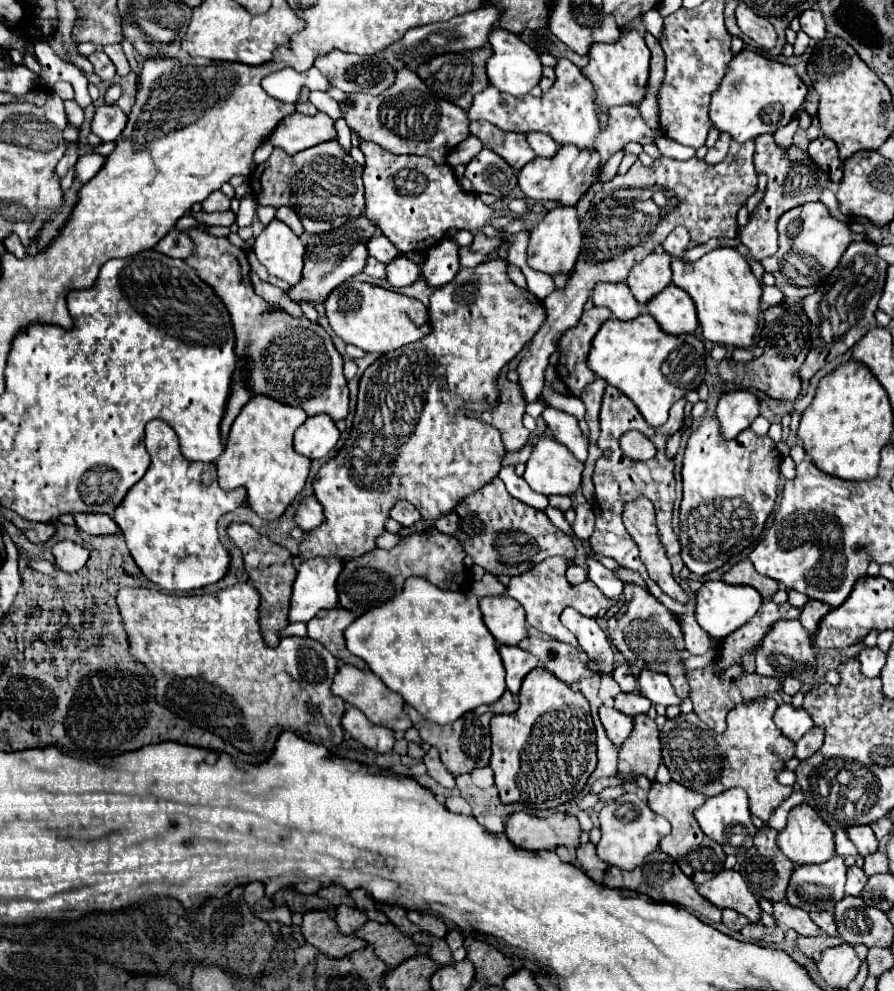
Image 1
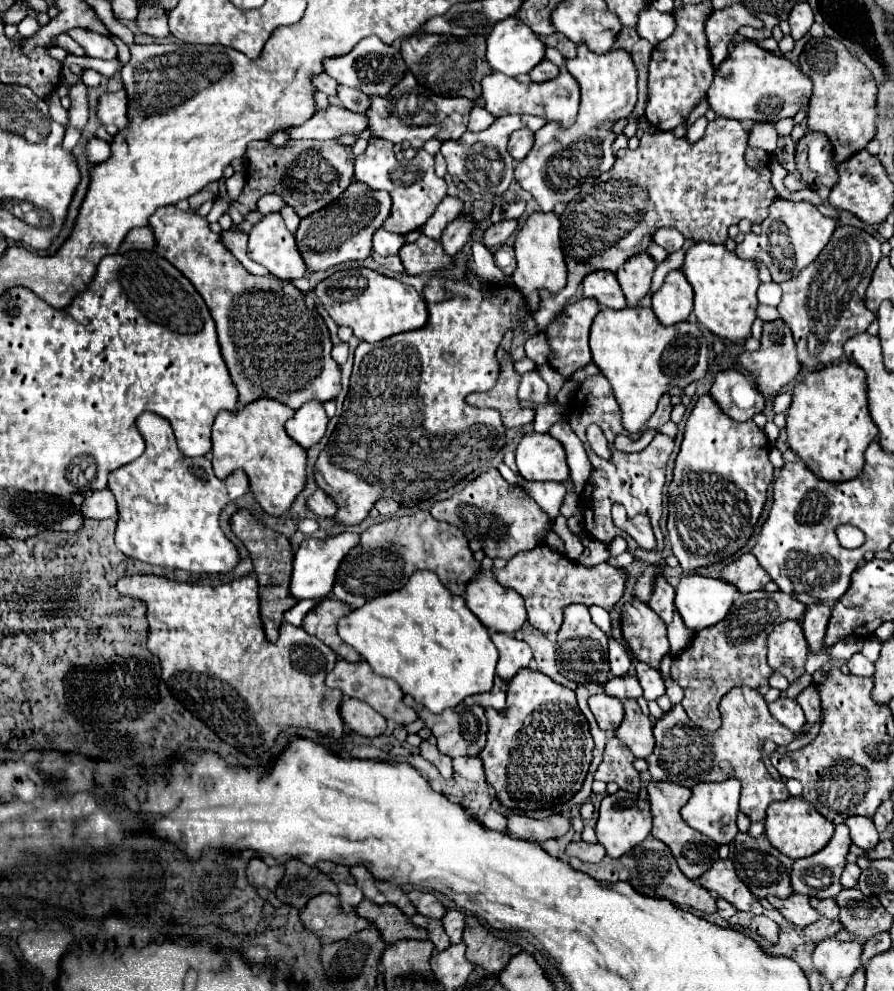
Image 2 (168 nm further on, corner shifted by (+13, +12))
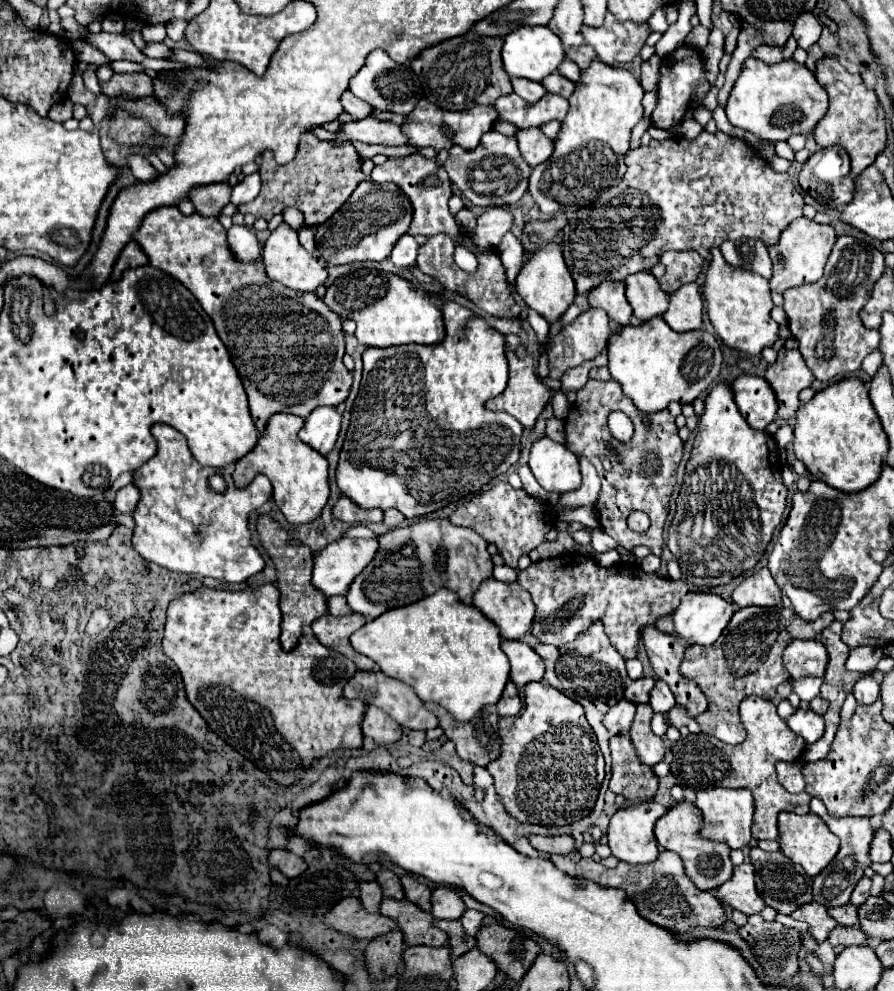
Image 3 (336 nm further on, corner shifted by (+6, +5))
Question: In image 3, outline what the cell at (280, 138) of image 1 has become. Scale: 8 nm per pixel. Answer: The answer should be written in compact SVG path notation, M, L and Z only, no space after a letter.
M370 116L368 120L358 120L342 126L340 138L336 142L366 142L366 144L384 144L384 146L400 146L408 144L408 138L402 134L400 126L388 120L380 120Z

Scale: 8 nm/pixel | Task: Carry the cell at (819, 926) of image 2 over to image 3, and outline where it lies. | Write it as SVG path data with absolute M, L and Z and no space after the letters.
M838 926L838 928L834 928L830 932L828 942L832 946L842 946L842 948L846 948L846 946L866 946L868 944L868 936L860 928Z

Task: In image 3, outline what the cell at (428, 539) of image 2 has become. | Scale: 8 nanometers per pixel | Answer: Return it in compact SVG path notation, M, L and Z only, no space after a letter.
M420 520L416 524L410 524L406 528L394 528L378 538L380 548L376 552L376 558L368 568L352 582L348 590L348 604L354 612L366 616L368 620L374 620L376 616L384 614L390 608L406 606L412 602L418 602L438 588L448 588L460 596L464 604L472 604L472 596L478 590L478 586L492 578L492 558L488 554L488 542L476 534L472 528L460 528L454 526L450 520Z

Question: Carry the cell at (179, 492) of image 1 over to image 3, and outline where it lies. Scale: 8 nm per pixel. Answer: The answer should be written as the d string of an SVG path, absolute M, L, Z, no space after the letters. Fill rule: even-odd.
M154 424L152 434L158 440L158 452L156 456L146 462L142 468L134 472L134 484L140 488L142 498L134 512L136 528L132 544L136 552L142 552L146 560L152 560L172 572L184 572L184 574L200 574L210 576L226 582L244 582L246 578L258 574L264 570L264 560L256 546L250 544L250 530L248 530L248 516L252 510L262 506L272 496L272 484L270 480L260 474L254 478L254 482L248 488L236 488L230 468L208 468L200 466L198 460L192 456L186 438L168 424ZM220 476L226 484L224 492L218 492L212 488L210 478Z

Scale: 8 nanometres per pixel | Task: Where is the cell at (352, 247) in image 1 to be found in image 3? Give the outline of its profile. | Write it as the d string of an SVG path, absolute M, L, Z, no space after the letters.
M360 182L350 200L324 224L316 226L316 244L326 264L350 262L382 262L390 256L394 244L404 236L412 222L412 202L398 186L380 186L376 182Z

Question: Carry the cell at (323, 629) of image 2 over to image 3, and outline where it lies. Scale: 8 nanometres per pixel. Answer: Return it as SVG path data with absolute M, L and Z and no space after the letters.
M324 614L312 624L312 632L324 646L348 656L358 666L358 670L372 670L374 662L356 652L350 644L350 636L364 624L366 624L364 616L358 614L348 614L348 616Z

